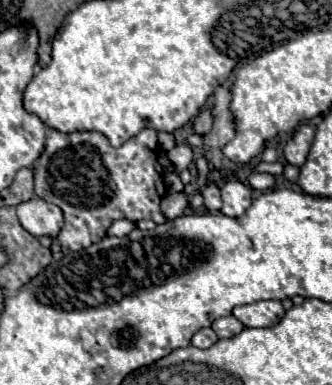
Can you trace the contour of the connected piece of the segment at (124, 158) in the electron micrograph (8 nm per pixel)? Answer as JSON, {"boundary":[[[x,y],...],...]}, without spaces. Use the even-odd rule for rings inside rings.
{"boundary":[[[52,129],[48,133],[46,149],[34,163],[34,191],[44,201],[62,209],[64,225],[58,233],[62,247],[80,251],[100,241],[116,219],[166,221],[160,213],[160,199],[166,195],[166,185],[164,177],[156,171],[158,139],[154,129],[144,129],[118,149],[94,131],[60,135]]]}

